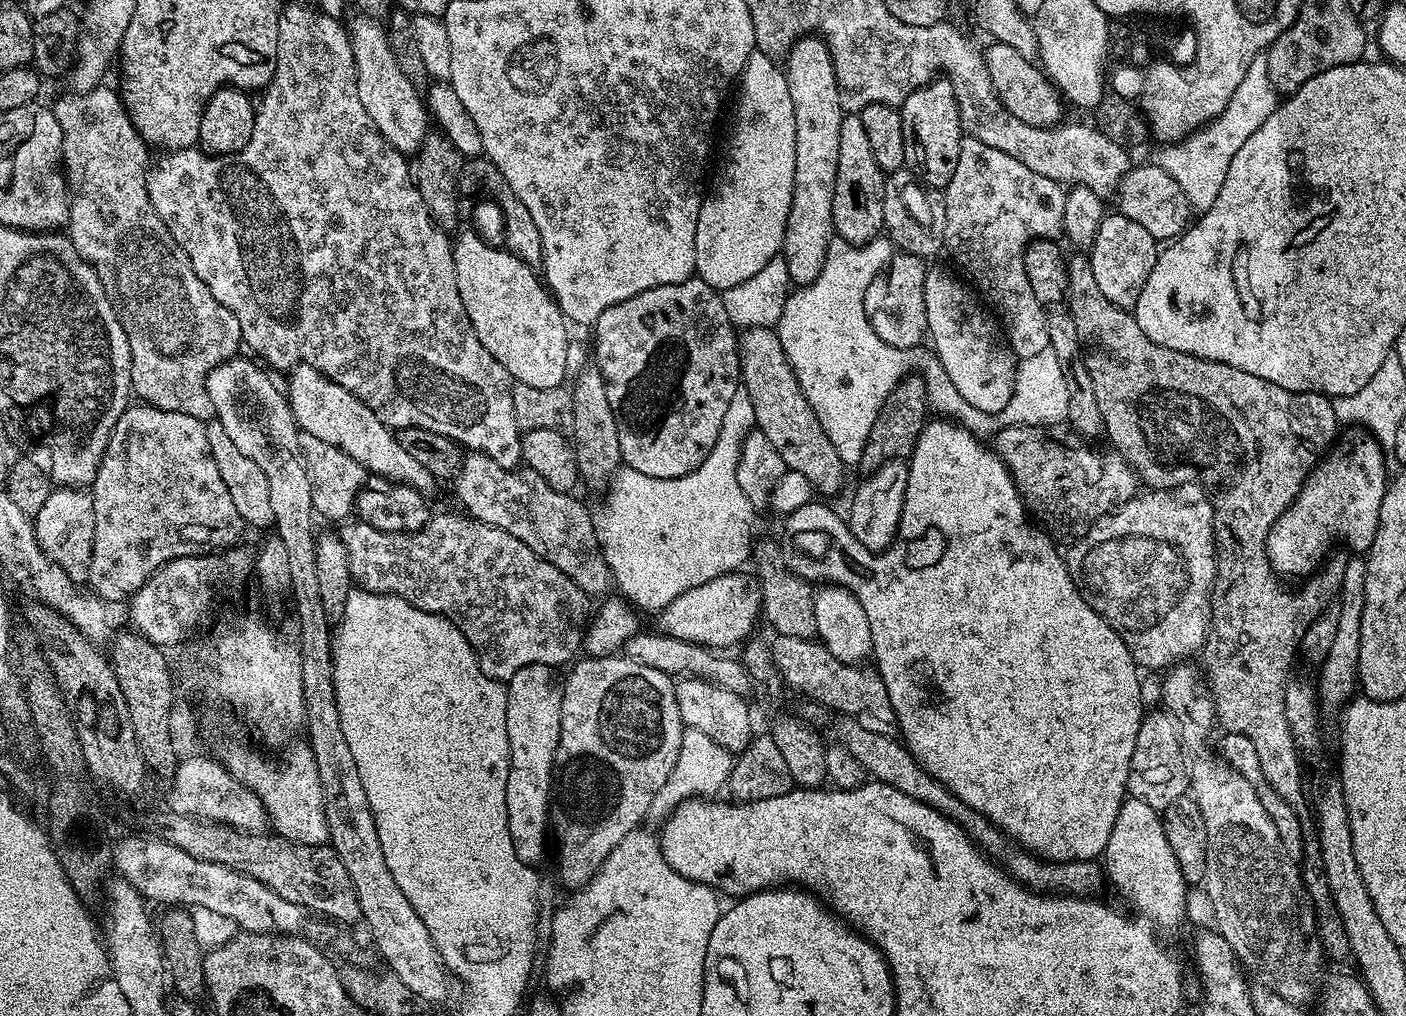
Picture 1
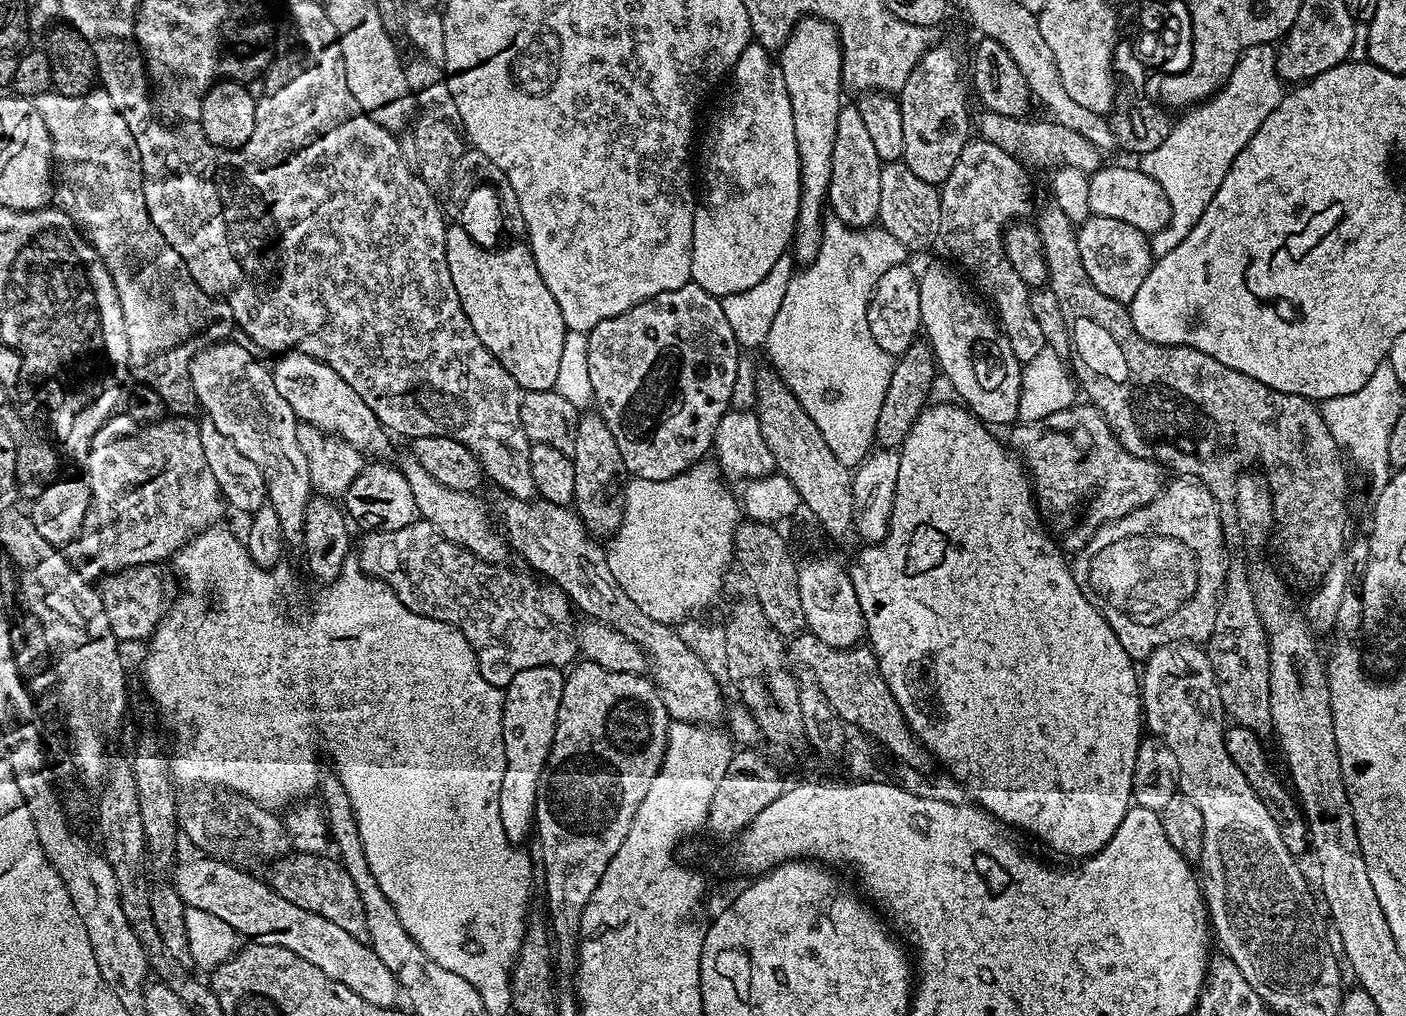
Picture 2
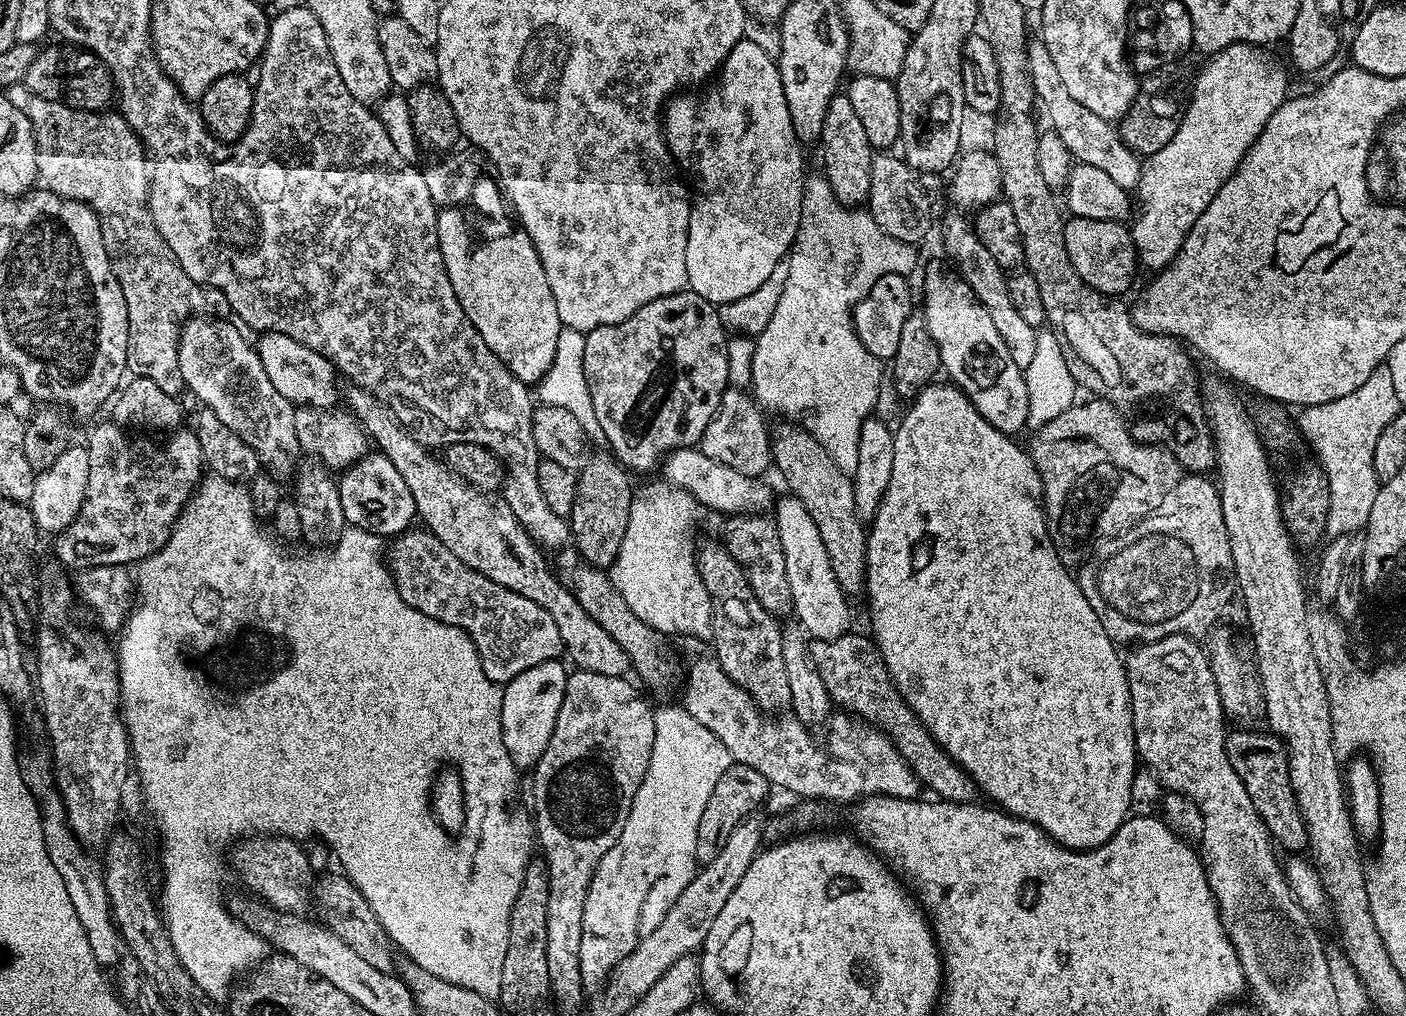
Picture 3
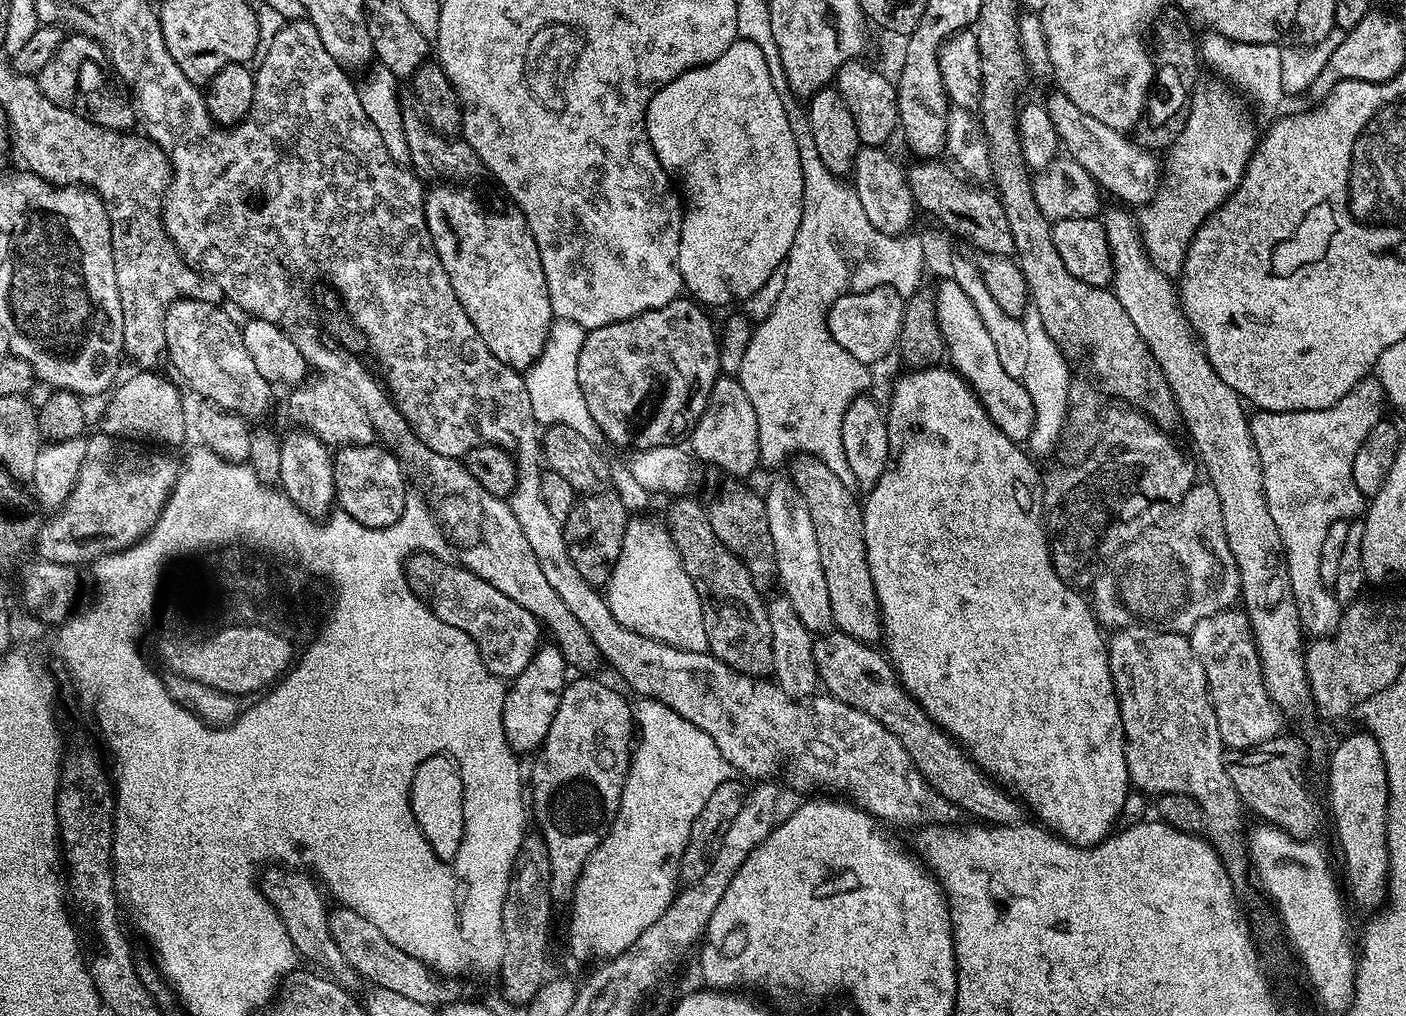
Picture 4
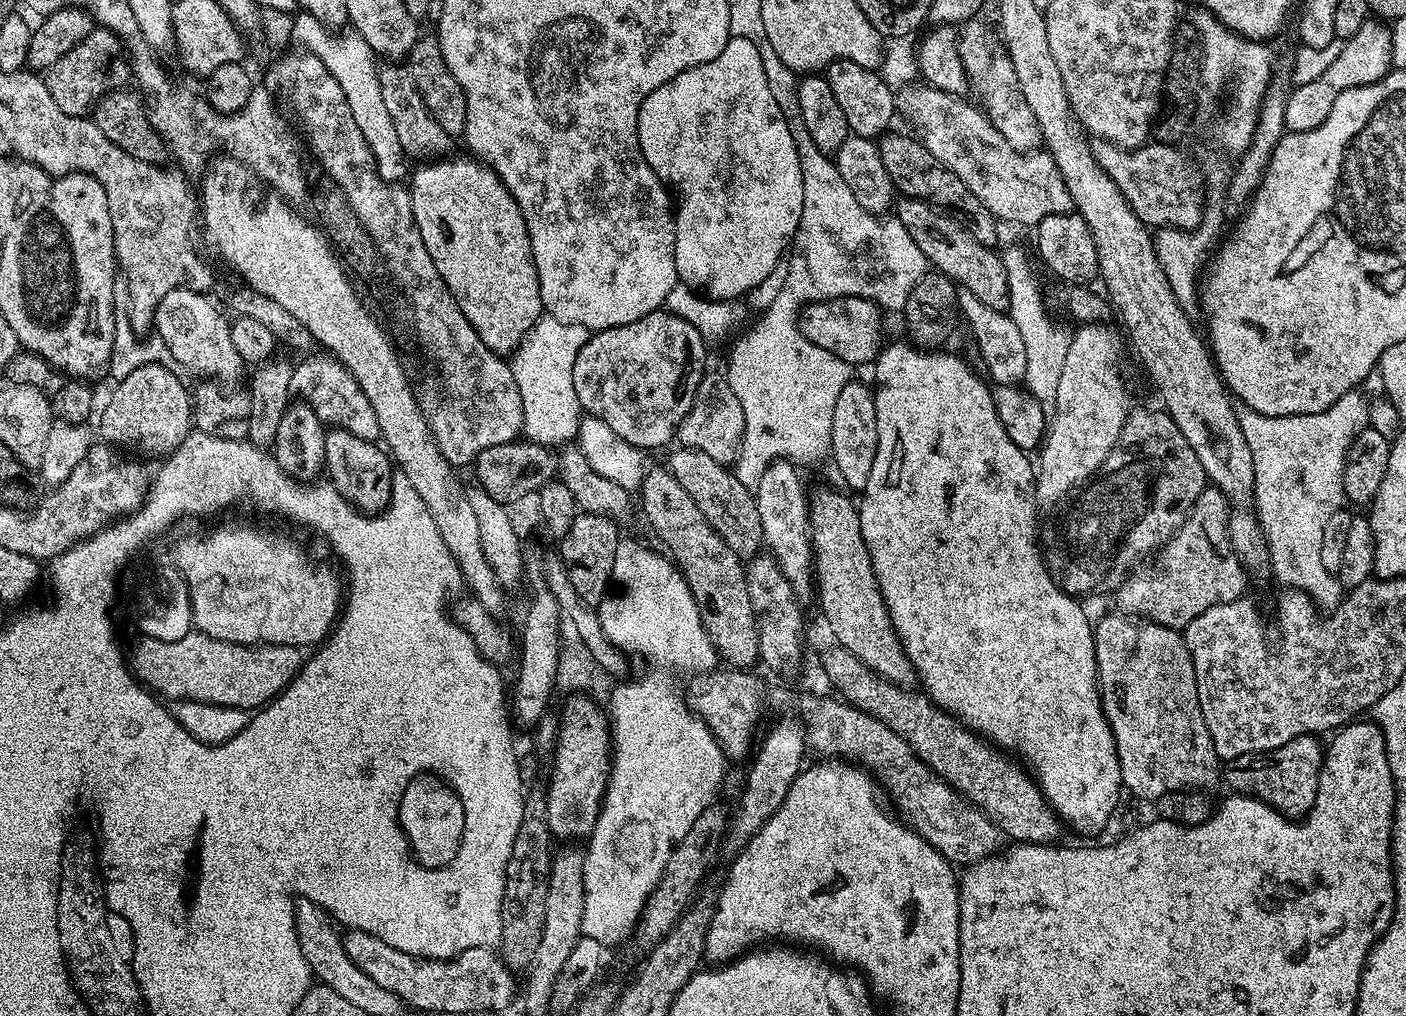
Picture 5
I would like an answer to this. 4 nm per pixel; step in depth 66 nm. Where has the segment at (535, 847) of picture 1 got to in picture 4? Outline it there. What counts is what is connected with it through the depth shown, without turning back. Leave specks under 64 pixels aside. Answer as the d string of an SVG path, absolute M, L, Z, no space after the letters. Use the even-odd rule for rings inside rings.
M555 646L537 648L534 658L511 681L510 687L504 693L504 709L502 722L506 730L506 742L517 754L523 752L535 753L541 747L550 730L550 722L554 722L554 714L558 710L558 702L564 693L566 677L570 672L569 665L564 663L564 656Z

